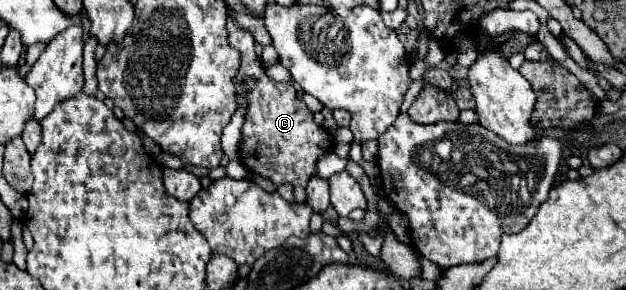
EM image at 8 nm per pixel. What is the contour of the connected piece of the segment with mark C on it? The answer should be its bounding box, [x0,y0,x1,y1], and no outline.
[227,17,333,201]

